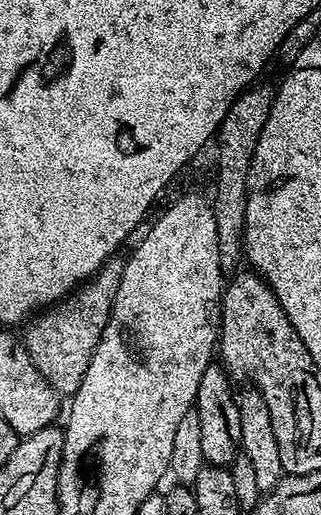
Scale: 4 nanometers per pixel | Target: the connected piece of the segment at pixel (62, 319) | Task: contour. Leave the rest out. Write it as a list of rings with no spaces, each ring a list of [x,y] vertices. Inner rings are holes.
[[[123,259],[106,261],[91,280],[84,281],[75,292],[27,321],[28,329],[22,336],[24,349],[34,366],[38,366],[42,378],[46,378],[48,385],[61,397],[71,398],[76,393],[82,382],[82,374],[86,374],[86,366],[90,366],[90,358],[102,338],[102,330],[106,330],[123,269]]]

